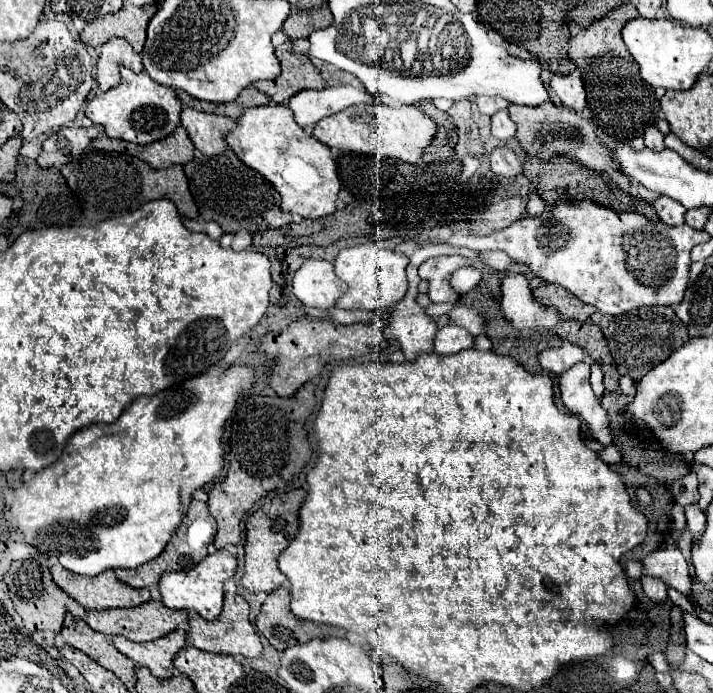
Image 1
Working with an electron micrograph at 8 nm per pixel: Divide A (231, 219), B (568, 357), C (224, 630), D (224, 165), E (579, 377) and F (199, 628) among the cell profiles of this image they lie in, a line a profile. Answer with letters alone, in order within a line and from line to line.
A D
B
C F
E

